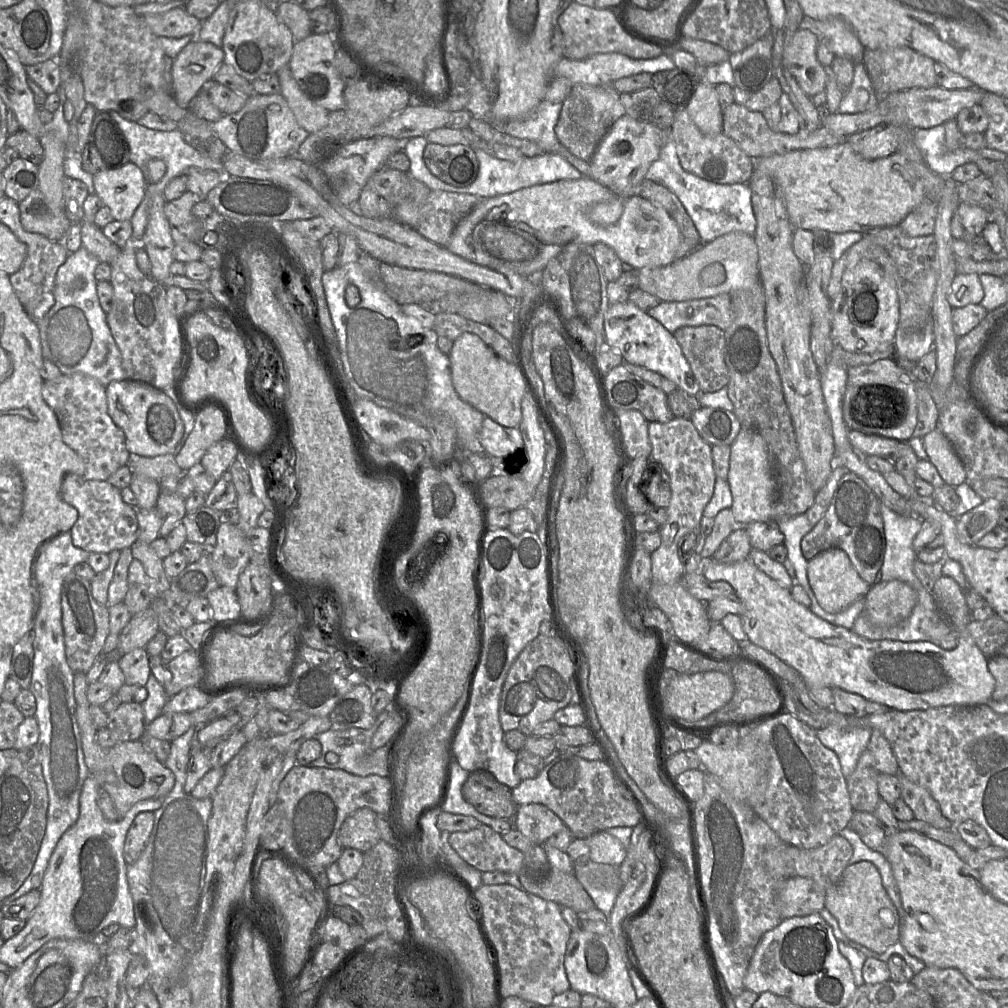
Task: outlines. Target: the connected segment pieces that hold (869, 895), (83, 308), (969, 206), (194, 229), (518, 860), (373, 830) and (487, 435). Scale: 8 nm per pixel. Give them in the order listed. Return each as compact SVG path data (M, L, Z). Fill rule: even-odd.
M869 861L849 865L840 879L826 888L825 907L837 919L841 931L852 941L882 953L900 936L900 918L882 884L877 868Z
M84 246L69 253L55 277L55 302L45 316L36 321L39 328L43 358L53 362L63 375L84 374L96 379L105 388L112 381L127 379L122 367L121 353L114 341L99 303L95 269L99 260ZM85 278L83 289L76 287L76 279Z
M961 202L951 220L954 239L971 243L981 236L988 221L990 218L982 207L969 202Z
M186 191L180 198L165 203L164 214L175 244L196 243L202 237L203 224L192 213L192 208L199 201L201 201L199 196Z
M490 826L452 832L448 842L456 853L480 872L500 871L518 874L524 868L524 853L508 845Z
M360 808L351 813L341 825L338 842L342 848L352 848L364 853L381 840L377 827L377 814L370 808Z
M485 416L479 432L479 440L486 455L502 458L506 468L509 466L505 462L507 456L505 451L513 452L512 456L515 456L518 465L524 460L524 442L518 427L504 427Z

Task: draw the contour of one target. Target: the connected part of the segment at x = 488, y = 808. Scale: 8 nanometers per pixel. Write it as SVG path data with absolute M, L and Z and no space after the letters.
M486 770L470 772L461 792L464 800L476 811L492 818L513 820L518 810L512 789Z

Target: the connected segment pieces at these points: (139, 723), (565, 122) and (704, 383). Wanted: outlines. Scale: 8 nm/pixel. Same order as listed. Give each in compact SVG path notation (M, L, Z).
M122 702L108 714L107 727L117 735L120 742L139 740L146 726L143 706L139 703Z
M576 84L563 102L555 134L558 141L577 158L590 161L600 141L617 119L625 115L619 93L612 86Z
M714 325L685 326L673 333L701 392L715 392L729 383L725 333Z

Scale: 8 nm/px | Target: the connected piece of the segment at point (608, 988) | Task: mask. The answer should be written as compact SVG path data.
M572 930L568 940L564 967L570 988L581 994L593 994L611 1004L631 1005L638 1000L628 966L612 935L596 935L586 930Z

